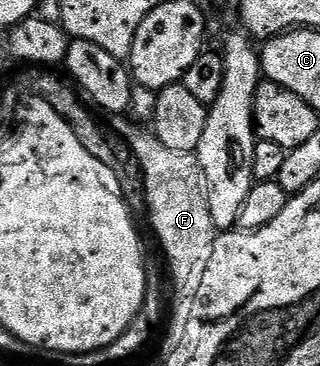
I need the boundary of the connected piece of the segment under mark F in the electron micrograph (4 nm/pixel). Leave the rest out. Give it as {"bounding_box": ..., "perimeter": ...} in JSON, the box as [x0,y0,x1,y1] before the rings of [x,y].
{"bounding_box":[115,118,218,281],"perimeter":[[[120,118],[115,135],[128,139],[127,147],[138,158],[144,171],[144,199],[147,215],[152,215],[152,228],[168,255],[168,268],[176,280],[195,281],[206,270],[214,250],[218,231],[211,218],[206,174],[195,152],[170,150],[151,131],[139,123]]]}

